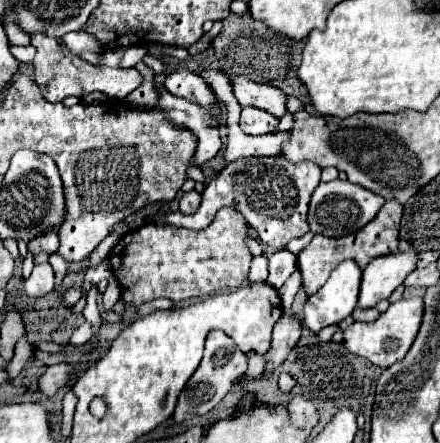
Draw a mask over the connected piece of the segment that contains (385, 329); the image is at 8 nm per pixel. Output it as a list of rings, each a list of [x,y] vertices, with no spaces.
[[[414,296],[414,298],[402,298],[394,304],[390,304],[390,308],[380,314],[380,318],[372,324],[362,324],[362,322],[354,322],[352,326],[348,326],[344,330],[344,344],[350,352],[368,358],[374,366],[382,366],[388,368],[394,362],[402,360],[406,356],[406,352],[410,350],[420,324],[422,324],[422,316],[424,316],[424,298]]]

